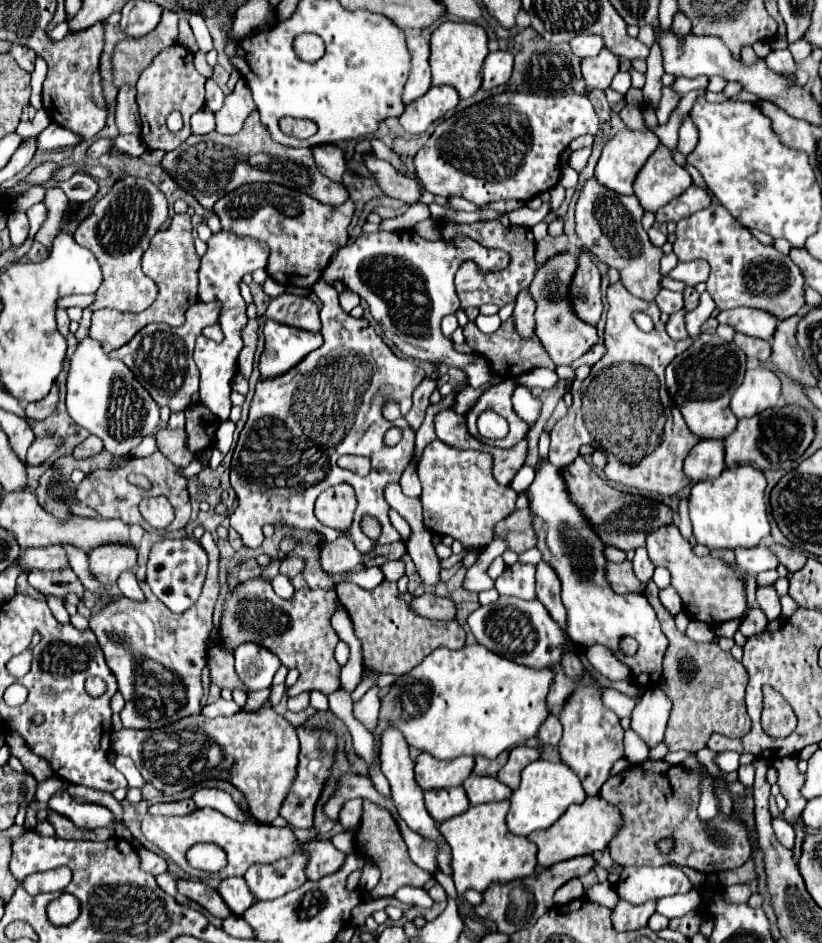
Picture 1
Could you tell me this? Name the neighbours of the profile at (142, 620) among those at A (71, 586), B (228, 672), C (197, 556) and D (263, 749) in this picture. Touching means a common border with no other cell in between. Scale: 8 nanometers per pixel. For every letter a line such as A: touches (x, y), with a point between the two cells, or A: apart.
A: apart
B: touches (205, 657)
C: touches (200, 591)
D: touches (180, 719)

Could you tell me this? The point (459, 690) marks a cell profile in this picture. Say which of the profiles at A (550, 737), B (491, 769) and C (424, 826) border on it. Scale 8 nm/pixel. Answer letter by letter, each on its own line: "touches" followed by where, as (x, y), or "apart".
A: touches (541, 724)
B: touches (486, 757)
C: touches (399, 731)

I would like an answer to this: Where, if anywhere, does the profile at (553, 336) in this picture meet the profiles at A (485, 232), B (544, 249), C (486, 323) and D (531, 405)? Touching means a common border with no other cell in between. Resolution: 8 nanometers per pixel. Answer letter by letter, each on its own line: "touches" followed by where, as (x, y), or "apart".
A: touches (533, 276)
B: touches (552, 256)
C: apart
D: apart

